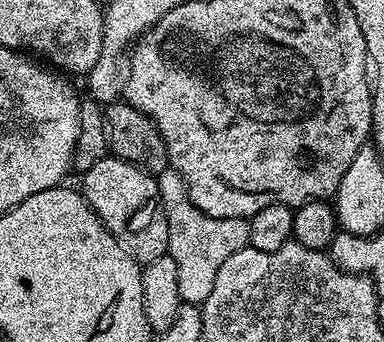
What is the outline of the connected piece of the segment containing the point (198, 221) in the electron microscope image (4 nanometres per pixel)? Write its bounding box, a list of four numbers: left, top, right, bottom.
[157,168,250,304]

